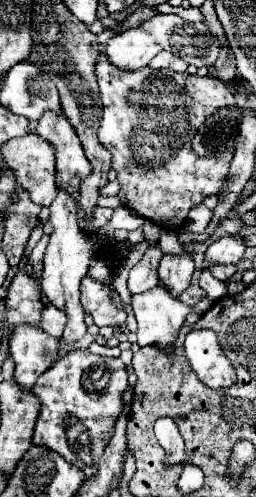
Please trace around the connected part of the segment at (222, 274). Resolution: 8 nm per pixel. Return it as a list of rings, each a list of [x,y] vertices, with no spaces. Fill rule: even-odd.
[[[211,265],[209,271],[211,271],[211,275],[217,277],[219,281],[229,281],[231,275],[235,273],[235,265]]]

